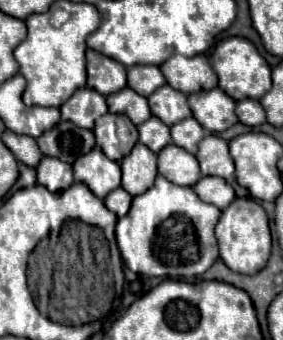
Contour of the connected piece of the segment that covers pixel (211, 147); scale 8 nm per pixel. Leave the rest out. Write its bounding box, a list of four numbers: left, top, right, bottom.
[197,134,235,180]

